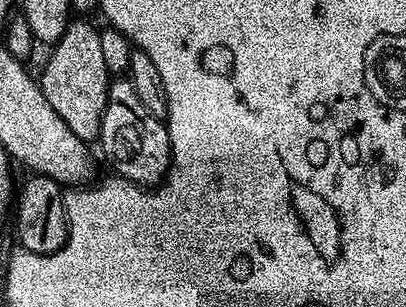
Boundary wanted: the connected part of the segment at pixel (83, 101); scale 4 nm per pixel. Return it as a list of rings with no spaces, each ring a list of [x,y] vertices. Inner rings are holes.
[[[88,20],[69,21],[66,32],[62,32],[59,40],[49,49],[52,51],[44,62],[44,71],[38,74],[38,81],[46,100],[50,100],[50,108],[66,120],[66,128],[70,128],[74,136],[92,144],[100,136],[102,116],[108,103],[110,75],[102,56],[100,30],[94,23],[84,21]]]

